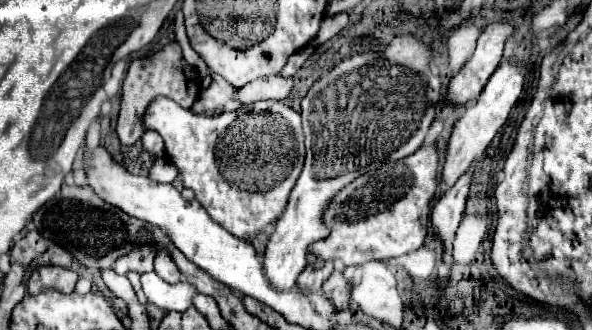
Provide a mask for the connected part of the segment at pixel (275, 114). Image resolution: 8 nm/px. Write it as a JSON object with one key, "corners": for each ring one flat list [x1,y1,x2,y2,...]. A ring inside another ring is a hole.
{"corners":[[162,96,162,98,156,98,148,106,148,112,146,112,146,128,152,128,152,130,156,130,162,136,162,140,166,144,166,156,180,170,184,188,194,190,196,200,206,208,206,212,210,214,210,218,214,222,218,222,222,228,226,228,230,234,234,234,236,238,242,238,242,240,256,238,270,222,278,220,278,216,284,212,284,208,288,204,288,196,290,196,290,192,292,192,292,188,294,188,294,184,296,184,296,180,298,180,298,176,302,172,302,166,304,166,304,132,302,132,302,124,300,124,300,114,294,108,290,108,288,104,276,102,276,100,262,100,262,102,254,102,254,104,244,104,244,106,240,106,234,112,222,112,218,116,208,118,208,116,202,116,202,114,194,114,192,110,186,110,180,104,176,104,174,100]]}

